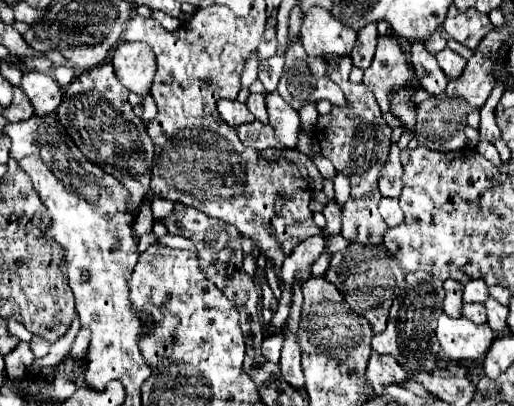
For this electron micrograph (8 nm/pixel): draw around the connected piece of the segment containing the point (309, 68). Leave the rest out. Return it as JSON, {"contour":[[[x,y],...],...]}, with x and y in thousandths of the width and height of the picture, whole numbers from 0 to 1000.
{"contour":[[[582,108],[566,113],[554,128],[554,172],[543,202],[543,232],[574,271],[593,256],[636,241],[644,256],[667,261],[671,241],[660,212],[636,192],[632,153],[597,153],[597,133]]]}

